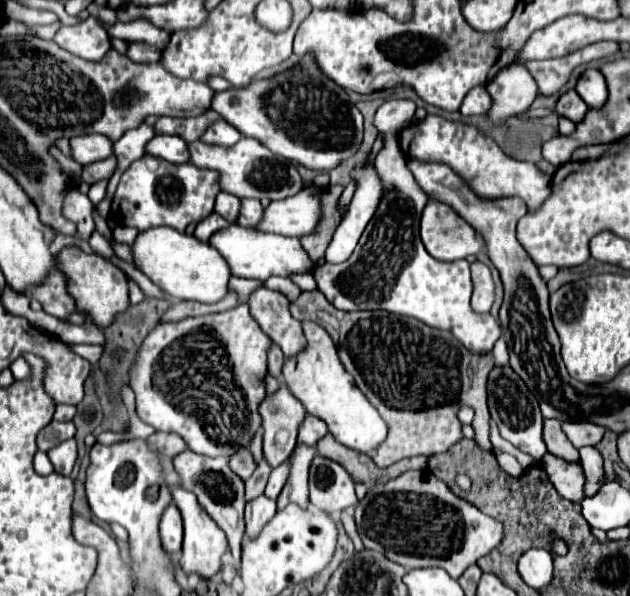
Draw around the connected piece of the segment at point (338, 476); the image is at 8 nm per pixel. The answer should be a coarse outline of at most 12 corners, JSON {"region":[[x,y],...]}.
{"region":[[316,456],[310,502],[336,514],[358,502],[354,480]]}

